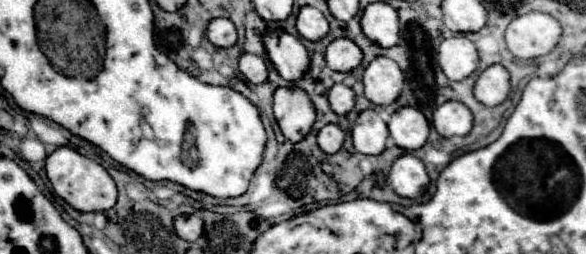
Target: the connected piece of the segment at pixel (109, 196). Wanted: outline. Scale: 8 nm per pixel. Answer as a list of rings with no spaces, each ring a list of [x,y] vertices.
[[[57,148],[53,154],[49,154],[45,160],[45,170],[53,184],[53,190],[75,210],[103,212],[113,208],[117,202],[117,186],[109,172],[95,160],[89,160],[87,156],[75,152],[73,148]]]

